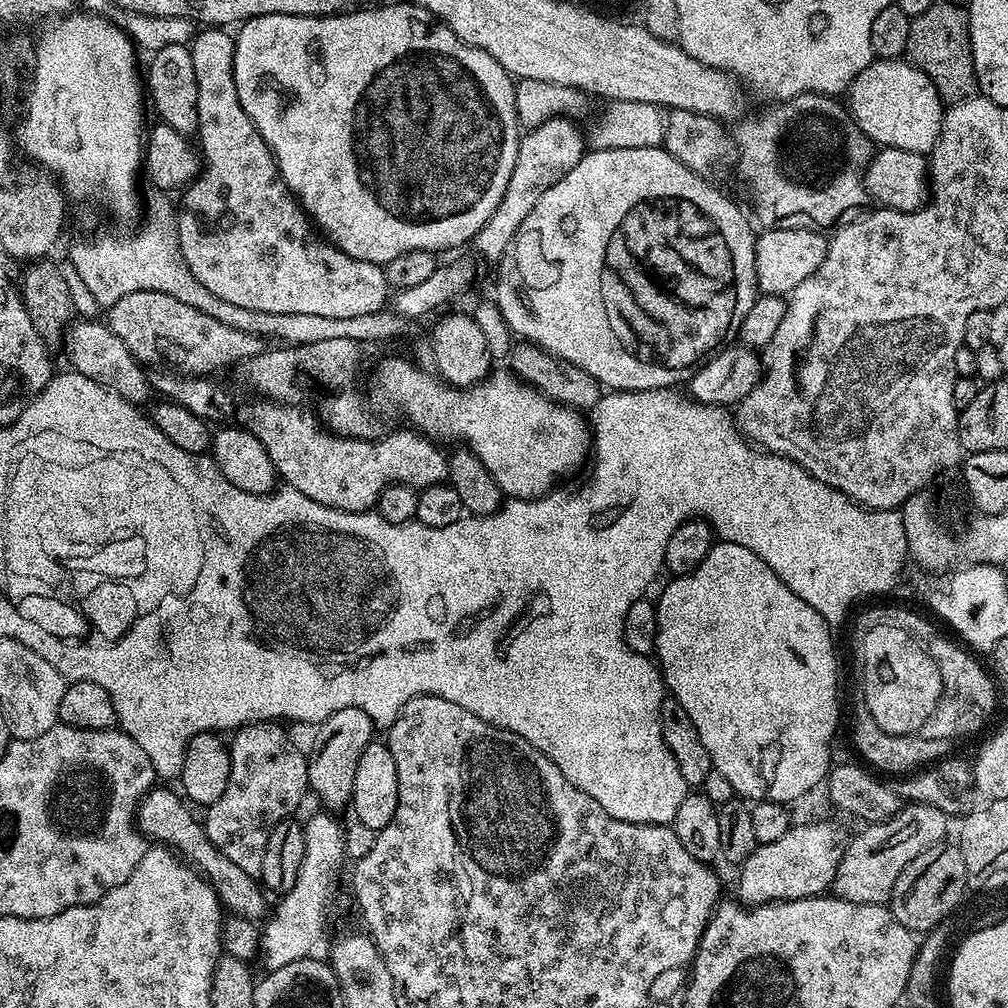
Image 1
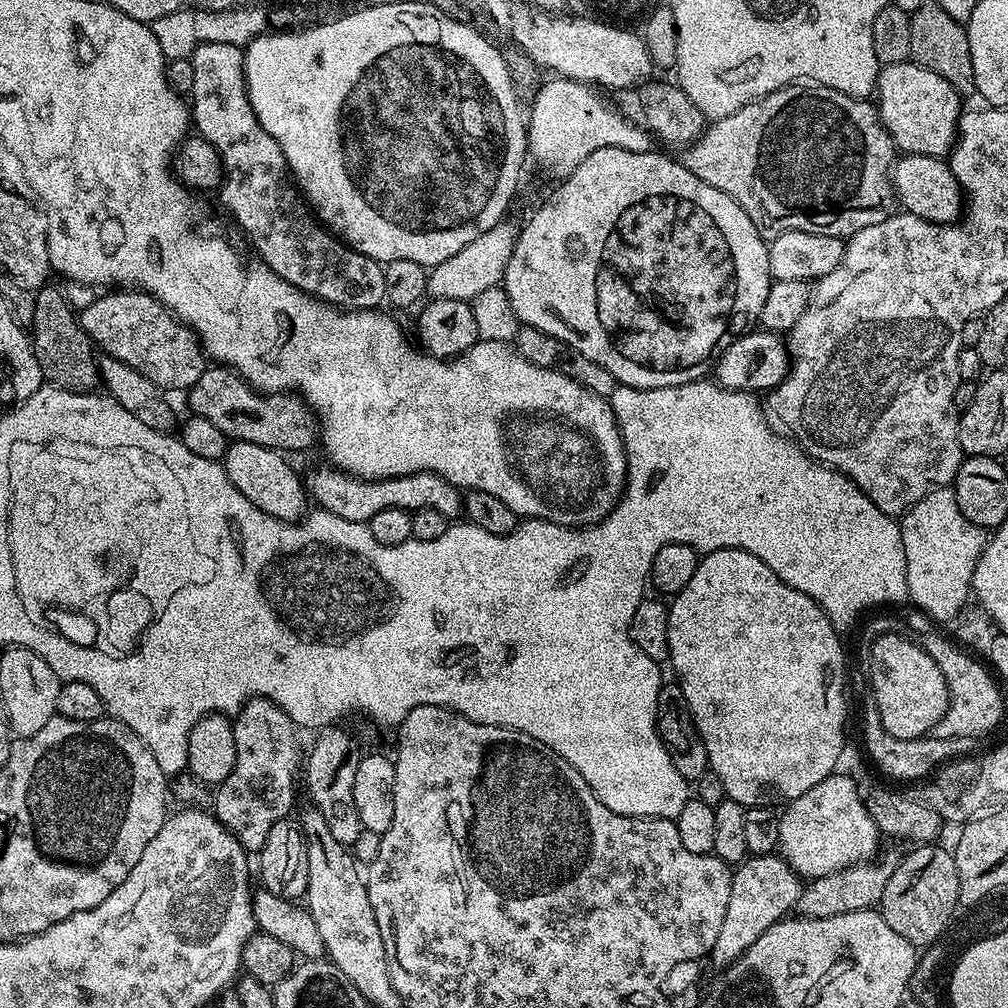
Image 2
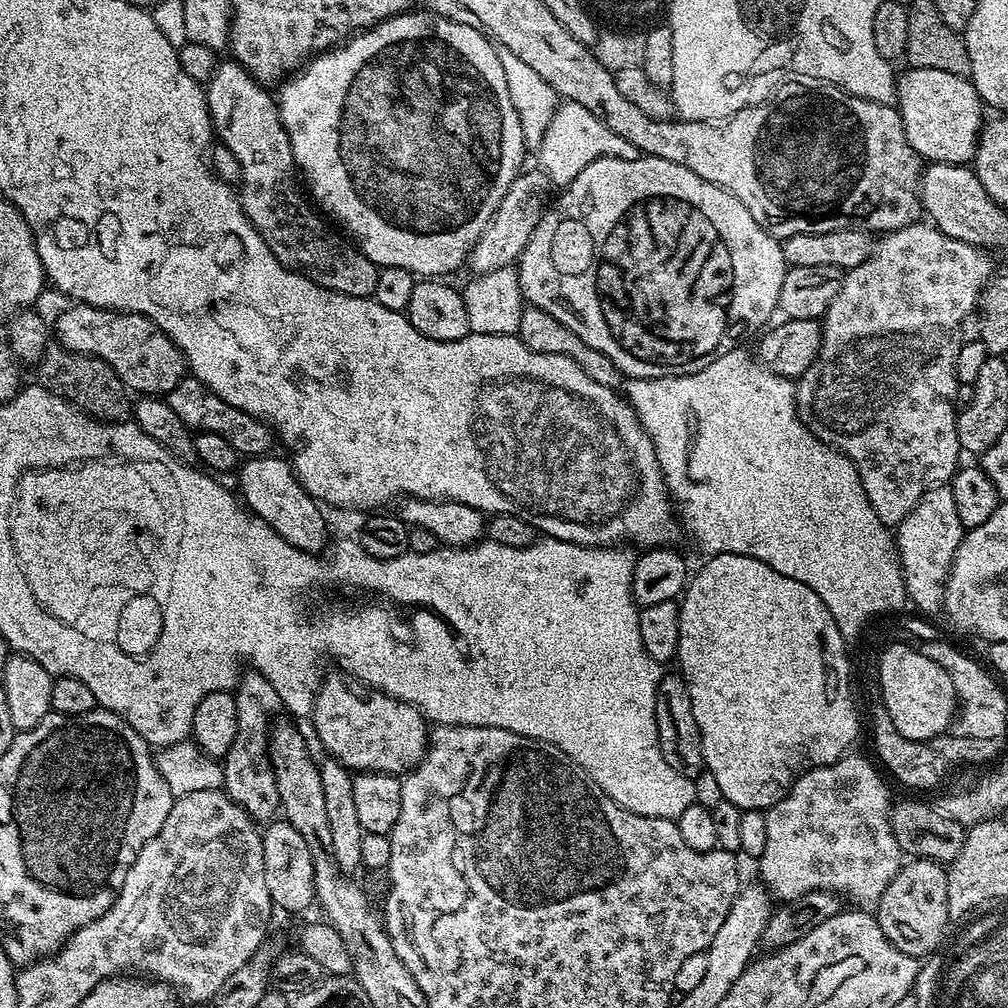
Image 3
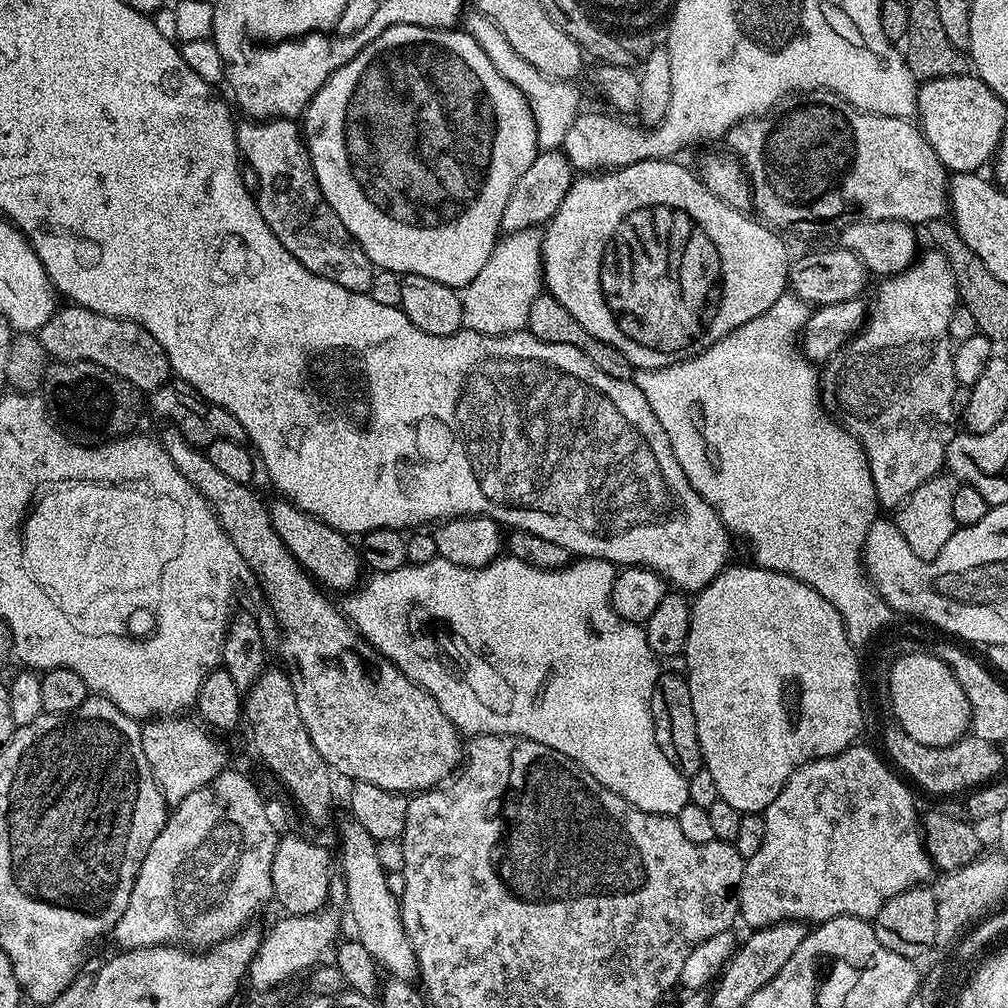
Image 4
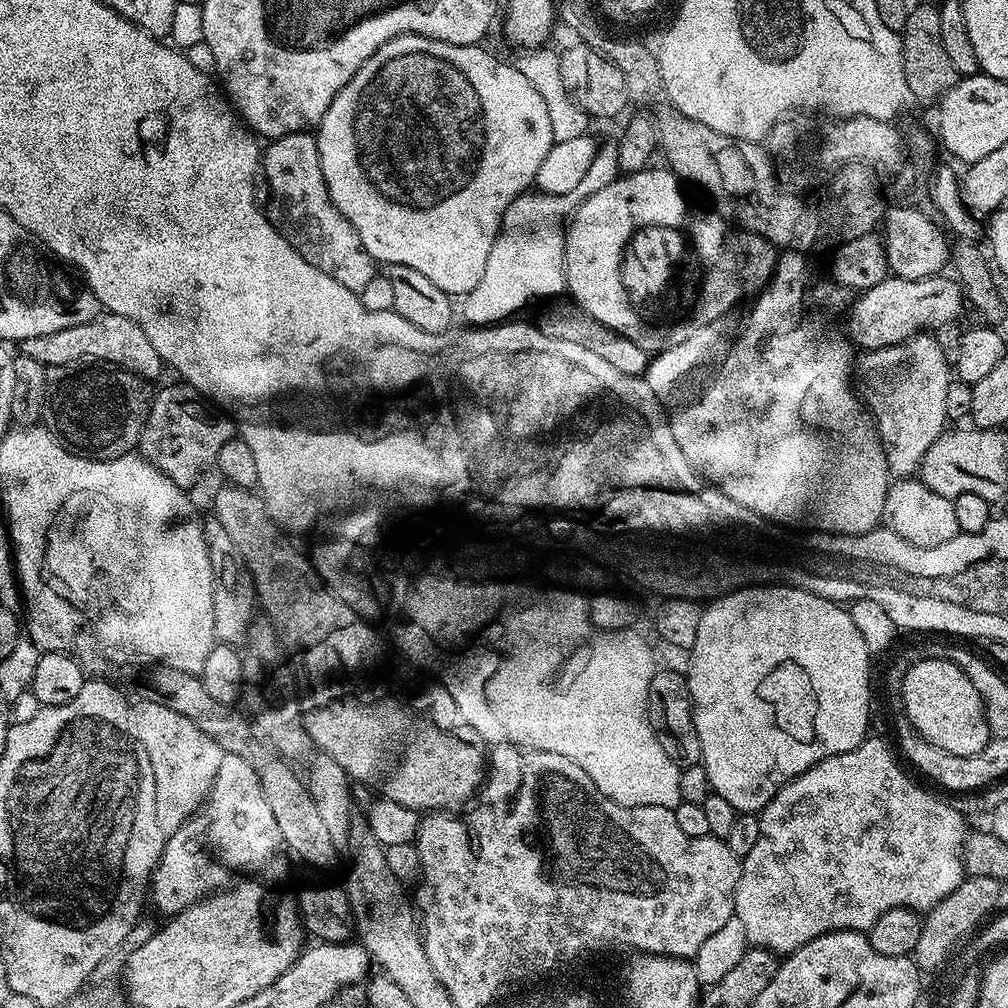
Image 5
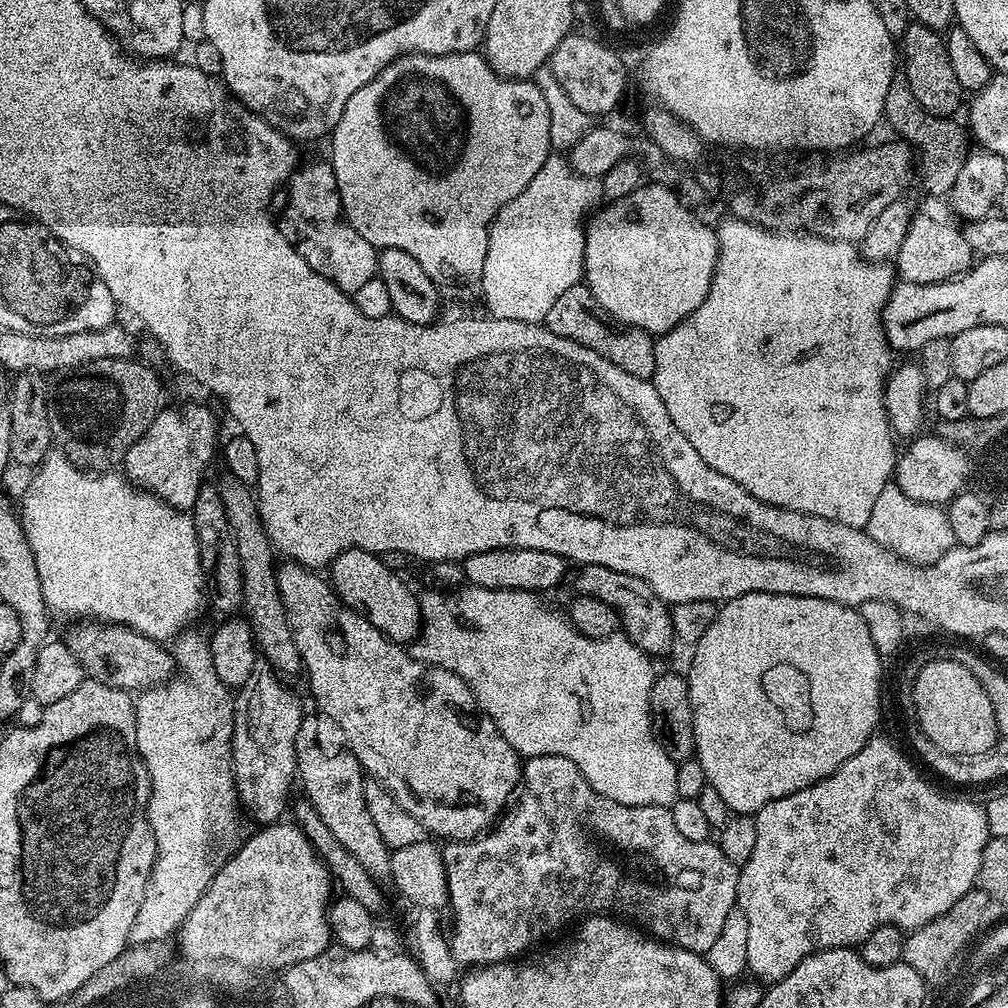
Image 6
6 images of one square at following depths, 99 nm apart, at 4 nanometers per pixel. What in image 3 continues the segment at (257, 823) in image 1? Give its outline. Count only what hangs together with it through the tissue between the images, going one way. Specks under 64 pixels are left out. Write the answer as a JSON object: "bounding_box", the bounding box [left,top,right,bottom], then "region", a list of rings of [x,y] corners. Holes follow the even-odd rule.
{"bounding_box":[222,670,282,822],"region":[[[248,670],[241,675],[234,695],[238,706],[238,731],[234,734],[234,746],[230,746],[230,750],[222,758],[223,791],[238,806],[242,806],[242,810],[246,810],[246,814],[253,820],[268,822],[281,811],[278,782],[274,780],[274,770],[268,753],[268,734],[282,712],[278,690],[274,690],[274,686],[266,682],[261,672]]]}

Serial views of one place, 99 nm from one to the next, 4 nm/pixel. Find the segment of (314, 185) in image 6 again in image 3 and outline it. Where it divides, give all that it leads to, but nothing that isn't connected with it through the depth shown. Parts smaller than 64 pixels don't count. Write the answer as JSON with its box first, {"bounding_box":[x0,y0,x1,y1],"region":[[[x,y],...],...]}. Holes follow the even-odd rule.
{"bounding_box":[204,58,380,297],"region":[[[227,58],[217,63],[211,78],[206,81],[204,93],[215,139],[230,150],[234,150],[238,164],[241,166],[238,195],[246,218],[255,226],[258,234],[262,234],[266,246],[270,246],[274,258],[278,258],[278,262],[282,262],[284,268],[290,269],[291,272],[301,272],[306,278],[318,282],[318,286],[326,286],[335,292],[351,296],[375,297],[380,268],[374,262],[370,262],[370,258],[366,258],[366,254],[362,254],[359,248],[349,243],[339,231],[331,232],[320,221],[321,213],[306,199],[301,181],[298,179],[294,150],[290,146],[290,138],[280,117],[280,109],[273,93],[271,96],[267,90],[269,89],[258,82],[239,61]]]}

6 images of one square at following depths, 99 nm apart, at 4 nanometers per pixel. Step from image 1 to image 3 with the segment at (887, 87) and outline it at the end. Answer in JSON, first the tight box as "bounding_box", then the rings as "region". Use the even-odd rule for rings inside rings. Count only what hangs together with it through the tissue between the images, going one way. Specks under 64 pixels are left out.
{"bounding_box":[895,67,986,165],"region":[[[909,67],[908,72],[899,73],[896,81],[895,103],[902,118],[902,126],[906,130],[906,138],[910,146],[925,161],[938,164],[967,165],[976,155],[976,143],[980,141],[980,130],[986,123],[986,105],[980,99],[978,90],[971,79],[958,74],[946,74],[946,70],[926,70]]]}

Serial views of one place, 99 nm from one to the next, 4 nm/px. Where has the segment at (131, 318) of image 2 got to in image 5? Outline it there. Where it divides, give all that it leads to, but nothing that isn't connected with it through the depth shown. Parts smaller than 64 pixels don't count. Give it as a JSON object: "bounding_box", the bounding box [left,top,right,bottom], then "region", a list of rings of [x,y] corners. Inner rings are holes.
{"bounding_box":[22,311,166,382],"region":[[[109,311],[96,315],[90,322],[66,326],[66,330],[54,330],[54,334],[38,334],[38,338],[26,338],[22,342],[22,352],[36,362],[42,362],[45,368],[102,360],[149,382],[155,382],[160,371],[165,371],[166,368],[158,350],[154,350],[150,338],[146,338],[146,330],[142,330],[138,322],[130,322],[130,318],[122,318]]]}

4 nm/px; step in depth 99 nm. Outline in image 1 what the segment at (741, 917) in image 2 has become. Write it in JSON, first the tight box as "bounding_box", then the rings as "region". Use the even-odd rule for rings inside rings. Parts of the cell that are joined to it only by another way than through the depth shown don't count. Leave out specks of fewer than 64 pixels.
{"bounding_box":[739,820,845,906],"region":[[[816,820],[813,824],[793,823],[792,829],[784,837],[778,838],[778,842],[757,844],[754,854],[750,854],[750,858],[746,858],[746,862],[739,865],[741,896],[739,899],[745,905],[759,906],[782,900],[801,900],[827,893],[838,870],[838,862],[844,857],[845,847],[845,837],[840,837],[839,830],[824,820]]]}

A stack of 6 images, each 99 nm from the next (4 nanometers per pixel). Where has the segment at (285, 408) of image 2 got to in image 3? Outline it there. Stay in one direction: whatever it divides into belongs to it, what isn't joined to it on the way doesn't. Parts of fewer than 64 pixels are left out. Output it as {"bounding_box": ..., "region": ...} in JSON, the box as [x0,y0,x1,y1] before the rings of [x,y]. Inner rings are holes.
{"bounding_box":[166,378,274,457],"region":[[[186,378],[178,382],[178,386],[174,386],[174,390],[168,392],[166,399],[170,410],[174,410],[174,414],[178,414],[178,418],[182,418],[182,422],[186,422],[188,428],[196,432],[222,434],[241,457],[266,456],[273,451],[274,433],[263,420],[246,414],[246,410],[238,410],[238,406],[230,406],[230,402],[224,402],[201,380]]]}

